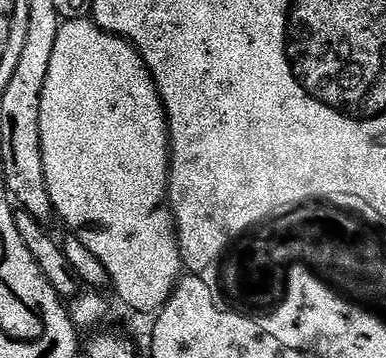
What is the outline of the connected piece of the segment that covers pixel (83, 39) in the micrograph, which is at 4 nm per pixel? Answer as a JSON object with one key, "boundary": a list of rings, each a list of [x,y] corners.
{"boundary":[[[90,17],[72,18],[64,21],[57,32],[57,44],[53,44],[53,57],[49,59],[49,76],[45,76],[45,88],[41,96],[41,152],[45,164],[45,184],[53,200],[56,215],[62,220],[66,229],[75,233],[105,264],[110,285],[115,285],[119,298],[128,306],[128,311],[151,314],[159,311],[171,299],[171,293],[184,273],[183,257],[179,251],[179,236],[175,233],[175,220],[171,217],[171,208],[167,201],[167,173],[171,171],[171,135],[167,133],[167,113],[161,96],[155,87],[149,68],[143,58],[126,38],[118,34],[105,32]]]}

